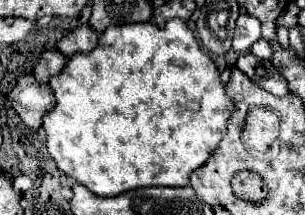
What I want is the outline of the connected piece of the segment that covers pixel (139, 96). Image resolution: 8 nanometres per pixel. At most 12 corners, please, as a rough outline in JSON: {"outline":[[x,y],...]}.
{"outline":[[181,19],[107,27],[49,81],[57,167],[183,187],[235,109]]}

